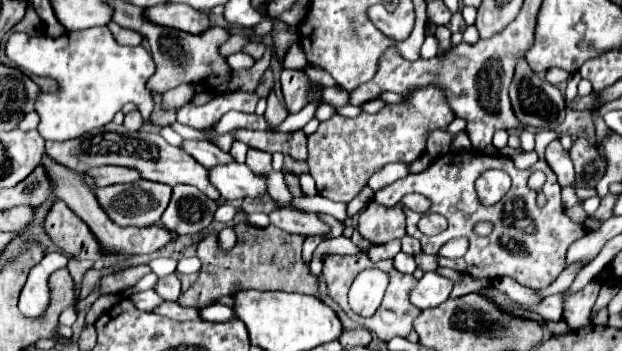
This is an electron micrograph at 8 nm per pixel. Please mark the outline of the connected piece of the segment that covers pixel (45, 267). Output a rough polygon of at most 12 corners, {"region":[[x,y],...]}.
{"region":[[60,251],[32,267],[20,311],[36,319],[50,301],[48,277],[68,265]]}

